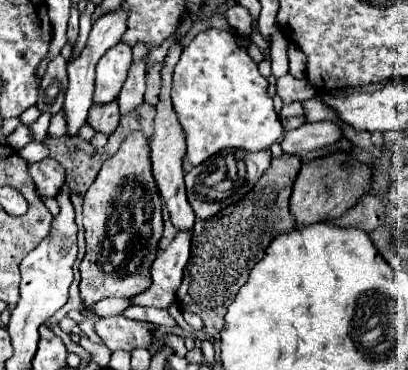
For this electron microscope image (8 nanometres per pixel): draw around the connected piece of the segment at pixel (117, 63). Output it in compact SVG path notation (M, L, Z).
M118 43L110 47L100 61L96 63L96 79L94 79L94 103L110 103L116 101L128 69L132 65L132 49L126 43Z

